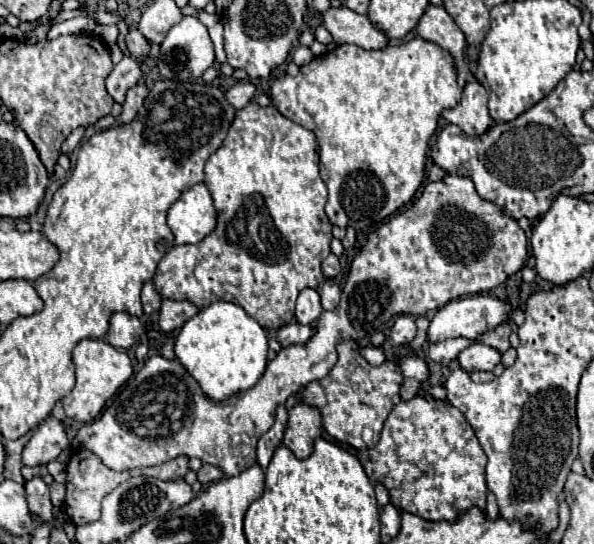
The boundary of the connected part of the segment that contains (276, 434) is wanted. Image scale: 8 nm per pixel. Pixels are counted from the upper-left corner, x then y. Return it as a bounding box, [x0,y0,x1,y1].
[256,406,288,468]

